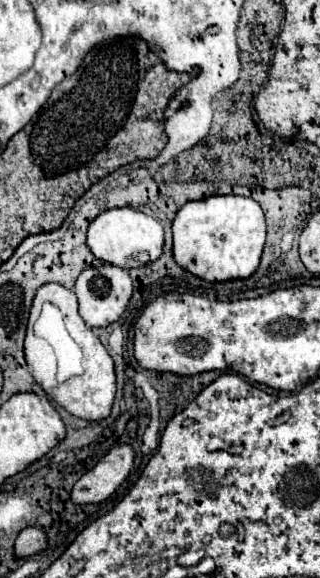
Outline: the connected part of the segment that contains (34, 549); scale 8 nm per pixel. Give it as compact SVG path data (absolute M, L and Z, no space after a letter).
M26 527L16 539L16 555L30 557L48 549L48 535L40 527Z

